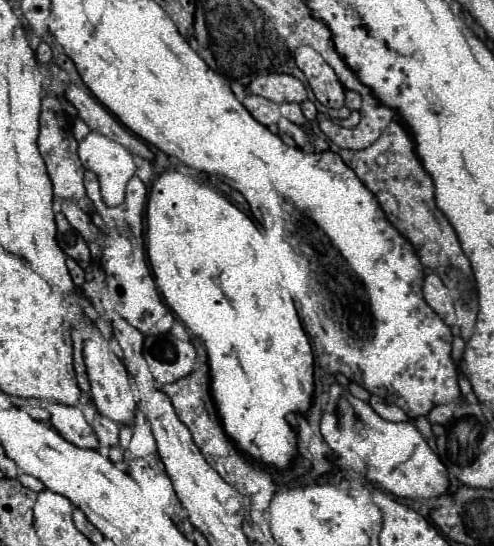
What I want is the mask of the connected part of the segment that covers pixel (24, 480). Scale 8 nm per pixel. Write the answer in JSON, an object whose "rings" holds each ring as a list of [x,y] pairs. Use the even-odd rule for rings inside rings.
{"rings":[[[18,474],[16,476],[16,480],[20,480],[20,484],[24,484],[26,488],[30,488],[30,490],[36,490],[36,492],[40,492],[40,490],[44,490],[44,484],[38,480],[38,478],[34,478],[34,476],[28,476],[28,474]]]}

